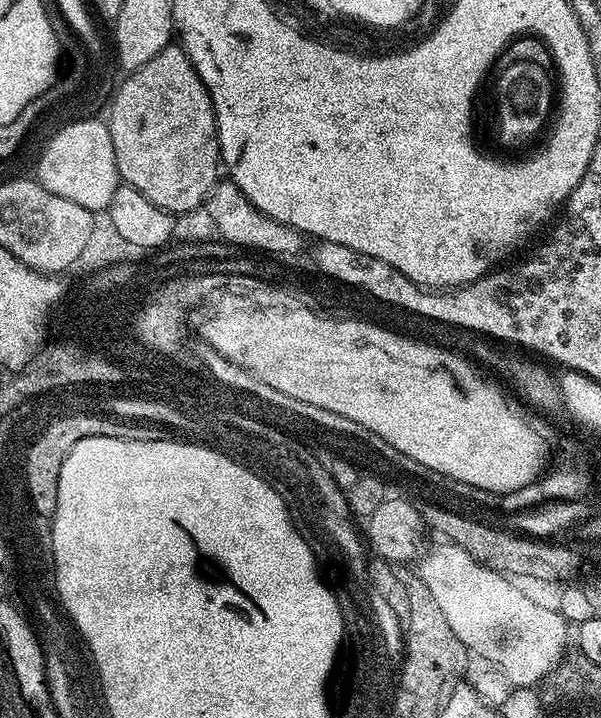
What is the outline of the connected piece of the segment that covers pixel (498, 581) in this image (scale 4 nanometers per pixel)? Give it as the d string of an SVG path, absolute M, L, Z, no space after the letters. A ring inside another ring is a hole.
M425 543L417 551L417 555L425 564L440 563L444 571L450 572L450 575L437 578L436 572L430 570L426 586L430 595L438 602L448 625L459 632L460 639L475 645L480 652L491 651L495 659L510 670L512 680L523 684L538 680L537 676L544 677L544 672L550 667L559 669L562 664L560 659L563 658L568 644L570 648L570 624L559 611L555 607L547 608L546 605L531 600L526 593L519 592L516 588L508 588L504 592L505 577L501 573L474 560L458 544L440 543L442 544ZM503 632L512 635L504 644L505 650L502 645L496 644L496 636Z

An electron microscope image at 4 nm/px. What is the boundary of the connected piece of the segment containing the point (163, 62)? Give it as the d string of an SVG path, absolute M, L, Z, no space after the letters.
M179 46L164 48L146 66L123 78L106 115L121 181L167 212L179 214L200 208L216 187L216 171L222 168L216 115L202 78Z

